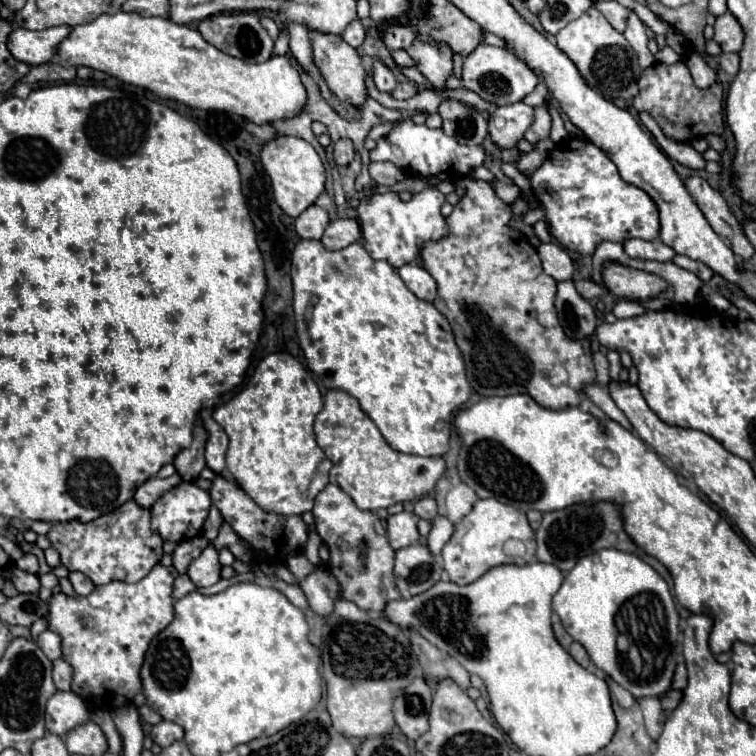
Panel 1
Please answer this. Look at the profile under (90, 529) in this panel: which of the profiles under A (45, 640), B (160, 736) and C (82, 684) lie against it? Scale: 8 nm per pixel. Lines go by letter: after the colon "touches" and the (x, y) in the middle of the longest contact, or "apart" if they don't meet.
A: apart
B: apart
C: touches (129, 582)

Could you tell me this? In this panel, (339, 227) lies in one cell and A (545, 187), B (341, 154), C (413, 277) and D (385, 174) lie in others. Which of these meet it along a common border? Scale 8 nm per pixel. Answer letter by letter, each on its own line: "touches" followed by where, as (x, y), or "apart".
A: apart
B: apart
C: apart
D: apart

